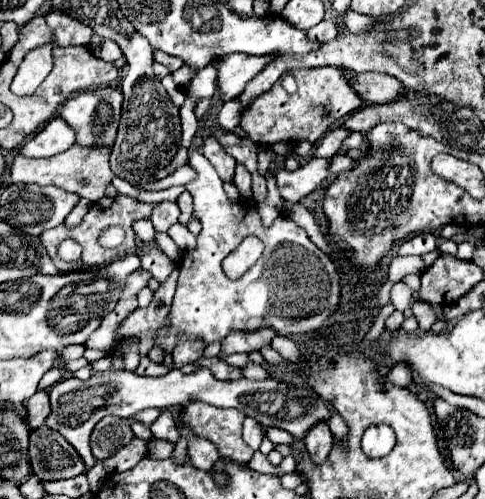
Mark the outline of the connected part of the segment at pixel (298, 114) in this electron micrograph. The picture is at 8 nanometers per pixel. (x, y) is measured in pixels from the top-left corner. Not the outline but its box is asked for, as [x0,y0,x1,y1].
[240,67,362,145]

